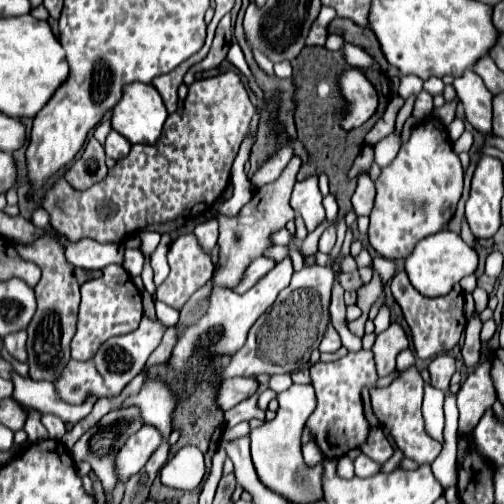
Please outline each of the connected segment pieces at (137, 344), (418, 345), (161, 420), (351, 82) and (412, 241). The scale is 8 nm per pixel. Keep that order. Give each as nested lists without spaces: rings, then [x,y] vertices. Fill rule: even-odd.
[[[143,316],[137,330],[133,330],[125,336],[117,336],[117,338],[107,340],[99,348],[95,358],[91,358],[87,362],[71,360],[67,364],[67,372],[63,372],[63,376],[55,382],[61,398],[71,404],[83,404],[89,396],[97,396],[97,398],[117,396],[129,384],[129,380],[143,370],[143,364],[147,362],[149,354],[161,344],[165,330],[167,330],[167,326],[161,320],[151,320],[151,318]]]
[[[401,270],[391,280],[391,292],[393,292],[397,304],[401,306],[405,320],[411,328],[413,346],[415,346],[415,352],[417,352],[419,358],[427,360],[427,358],[433,358],[437,354],[445,354],[459,344],[461,334],[465,330],[465,324],[467,324],[467,318],[465,318],[465,312],[463,312],[465,298],[463,298],[463,288],[459,284],[453,288],[451,294],[447,294],[443,298],[425,298],[413,288],[407,272]]]
[[[145,380],[141,392],[137,396],[131,396],[131,400],[125,400],[123,406],[133,404],[141,408],[143,424],[161,428],[163,436],[171,434],[171,412],[175,408],[175,398],[167,388],[167,384]]]
[[[359,68],[345,70],[343,74],[343,96],[347,100],[347,116],[341,120],[345,130],[352,130],[364,124],[378,107],[378,93],[369,84]]]
[[[433,116],[419,122],[391,166],[381,170],[375,186],[377,196],[369,216],[369,242],[389,260],[405,260],[419,240],[447,226],[463,192],[463,166],[453,152],[445,126]]]

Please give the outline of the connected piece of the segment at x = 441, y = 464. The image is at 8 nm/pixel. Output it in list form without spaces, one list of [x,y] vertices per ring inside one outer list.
[[[451,390],[445,392],[445,442],[441,456],[431,464],[435,478],[443,488],[457,486],[457,406],[455,394]]]

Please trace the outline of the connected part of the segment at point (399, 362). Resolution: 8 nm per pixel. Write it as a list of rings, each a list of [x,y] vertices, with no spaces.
[[[405,350],[401,352],[396,358],[396,368],[399,368],[399,371],[407,370],[410,366],[415,364],[415,357],[412,350]]]

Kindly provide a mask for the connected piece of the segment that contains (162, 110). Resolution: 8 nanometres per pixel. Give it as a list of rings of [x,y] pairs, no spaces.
[[[129,84],[125,96],[113,108],[113,130],[123,134],[131,144],[155,144],[163,132],[169,112],[153,84]]]

